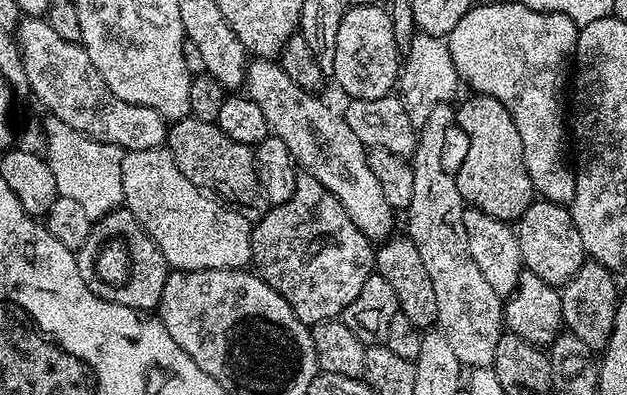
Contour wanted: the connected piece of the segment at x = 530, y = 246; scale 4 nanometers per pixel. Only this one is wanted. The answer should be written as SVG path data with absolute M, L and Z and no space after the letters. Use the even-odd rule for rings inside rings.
M536 199L515 224L520 241L524 268L527 272L546 281L551 287L560 289L574 278L578 269L587 262L588 254L582 235L574 225L571 210L565 205L548 200Z

